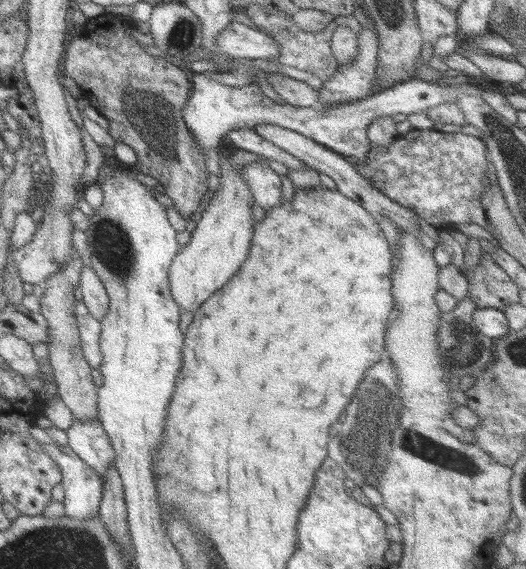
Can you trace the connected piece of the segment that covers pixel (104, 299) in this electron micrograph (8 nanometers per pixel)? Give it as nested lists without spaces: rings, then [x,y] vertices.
[[[85,267],[79,282],[82,291],[82,302],[88,308],[88,312],[101,321],[108,310],[110,299],[106,287],[102,284],[100,277],[91,267]]]

